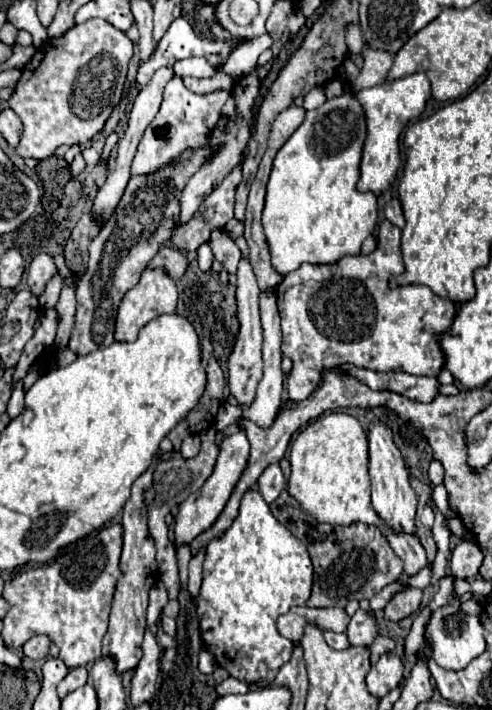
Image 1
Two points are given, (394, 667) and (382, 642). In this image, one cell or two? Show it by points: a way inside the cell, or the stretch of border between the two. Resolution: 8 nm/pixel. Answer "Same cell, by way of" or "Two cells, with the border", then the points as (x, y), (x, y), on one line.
Two cells, with the border (372, 663), (375, 663), (383, 654), (385, 654), (385, 652), (394, 651)

